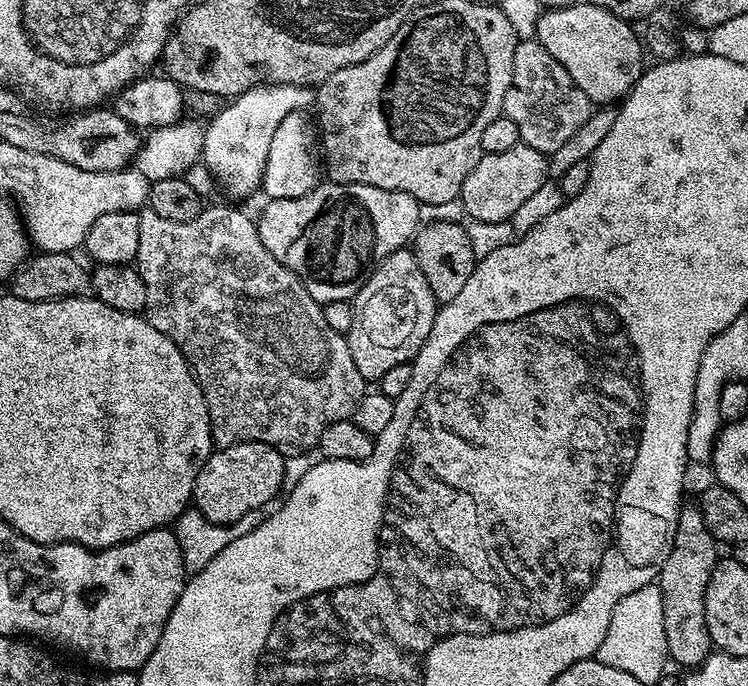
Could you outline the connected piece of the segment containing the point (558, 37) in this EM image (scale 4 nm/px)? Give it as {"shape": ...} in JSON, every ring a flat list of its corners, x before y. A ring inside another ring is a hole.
{"shape":[[591,2,544,10,537,24,535,39,550,50,558,62,562,62,582,94,589,96,596,106,612,106,623,101,636,85,636,79,646,64,646,49,637,29,629,21]]}

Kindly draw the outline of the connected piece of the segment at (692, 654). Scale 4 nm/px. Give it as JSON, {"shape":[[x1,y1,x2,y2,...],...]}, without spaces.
{"shape":[[681,507,678,526,674,534,674,546,670,558,662,566,658,577,658,587,662,594,662,622,666,622,666,646,668,655,684,667,697,668,706,657,711,656,714,647,706,624,706,590,711,572,718,561,718,542,706,530,699,507]]}

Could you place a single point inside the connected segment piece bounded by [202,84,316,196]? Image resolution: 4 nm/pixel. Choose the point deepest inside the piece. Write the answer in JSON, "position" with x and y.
{"position":[237,141]}

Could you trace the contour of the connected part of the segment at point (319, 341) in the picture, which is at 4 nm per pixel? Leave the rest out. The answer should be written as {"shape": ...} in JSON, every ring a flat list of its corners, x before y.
{"shape":[[205,207,198,218,190,218,190,222,170,222,150,210,140,212,138,222,138,254,134,261,136,272,146,282,146,306,143,310,144,319,154,326,154,330,162,330,170,342,178,346,178,350,192,367,192,375,200,384,204,401,212,423,212,442,217,449,230,448,234,444,265,444,276,449,281,457,302,454,317,447,322,432,331,423,342,422,351,417,358,402,366,395,366,382,362,374,358,374,358,366,354,366,354,358,350,358,350,346,345,333,333,330,326,322,324,309,306,290,306,286,266,246,262,246,260,230,255,219,252,220,244,212,236,208]]}

